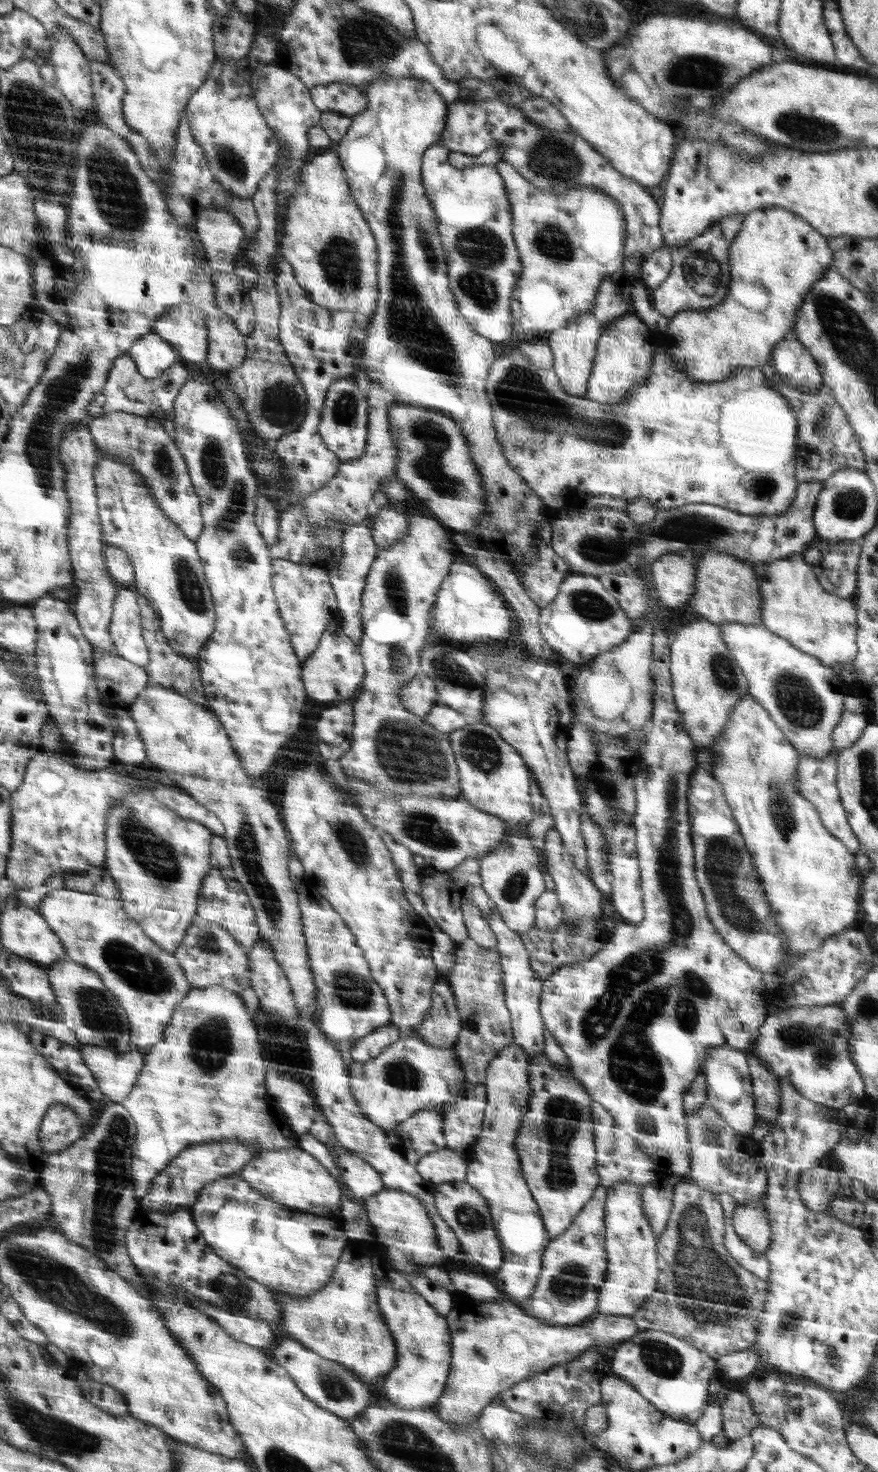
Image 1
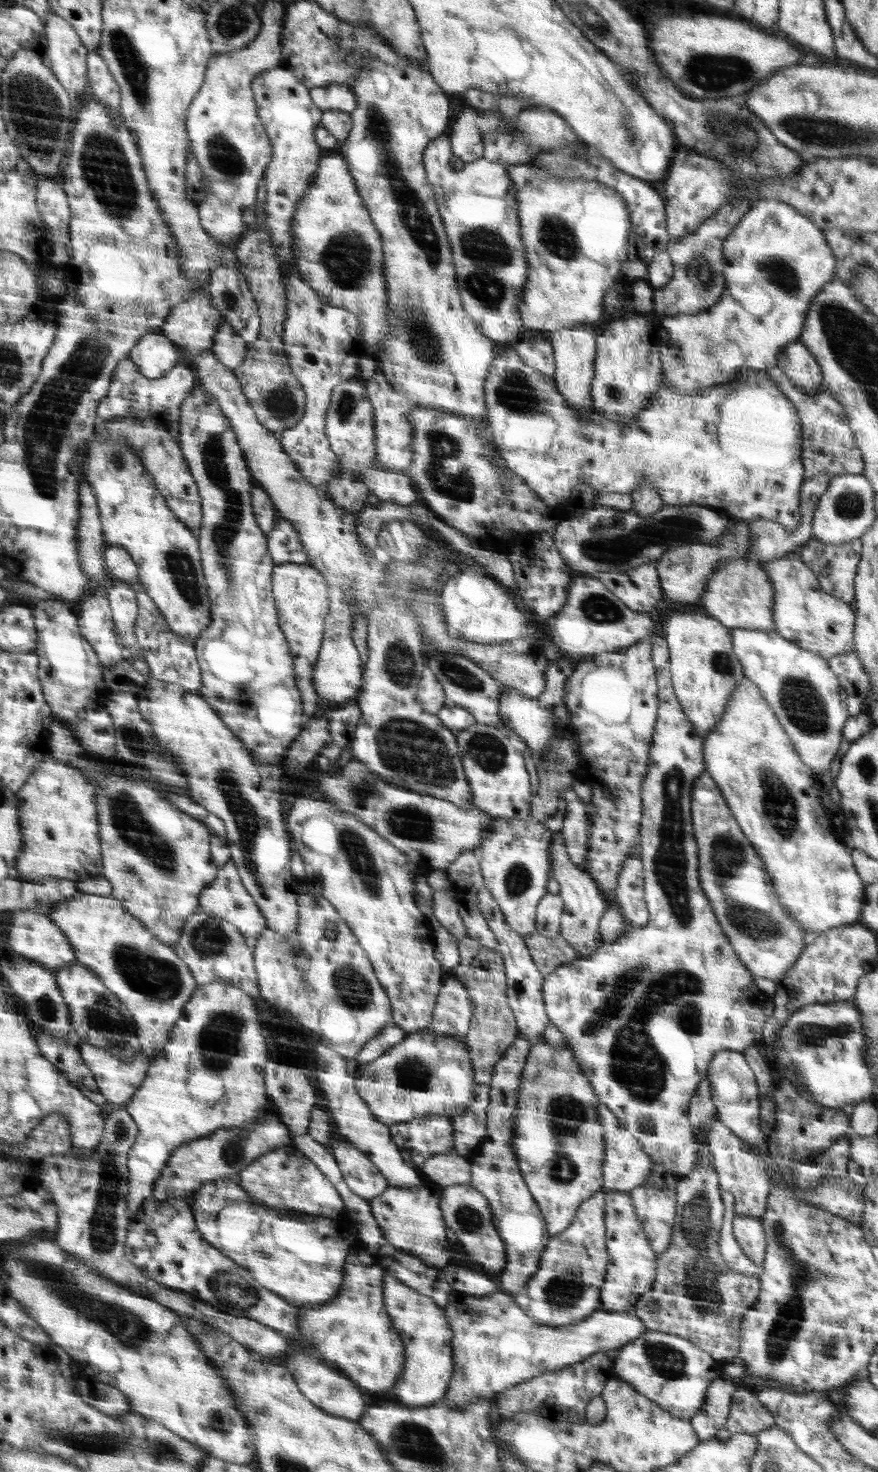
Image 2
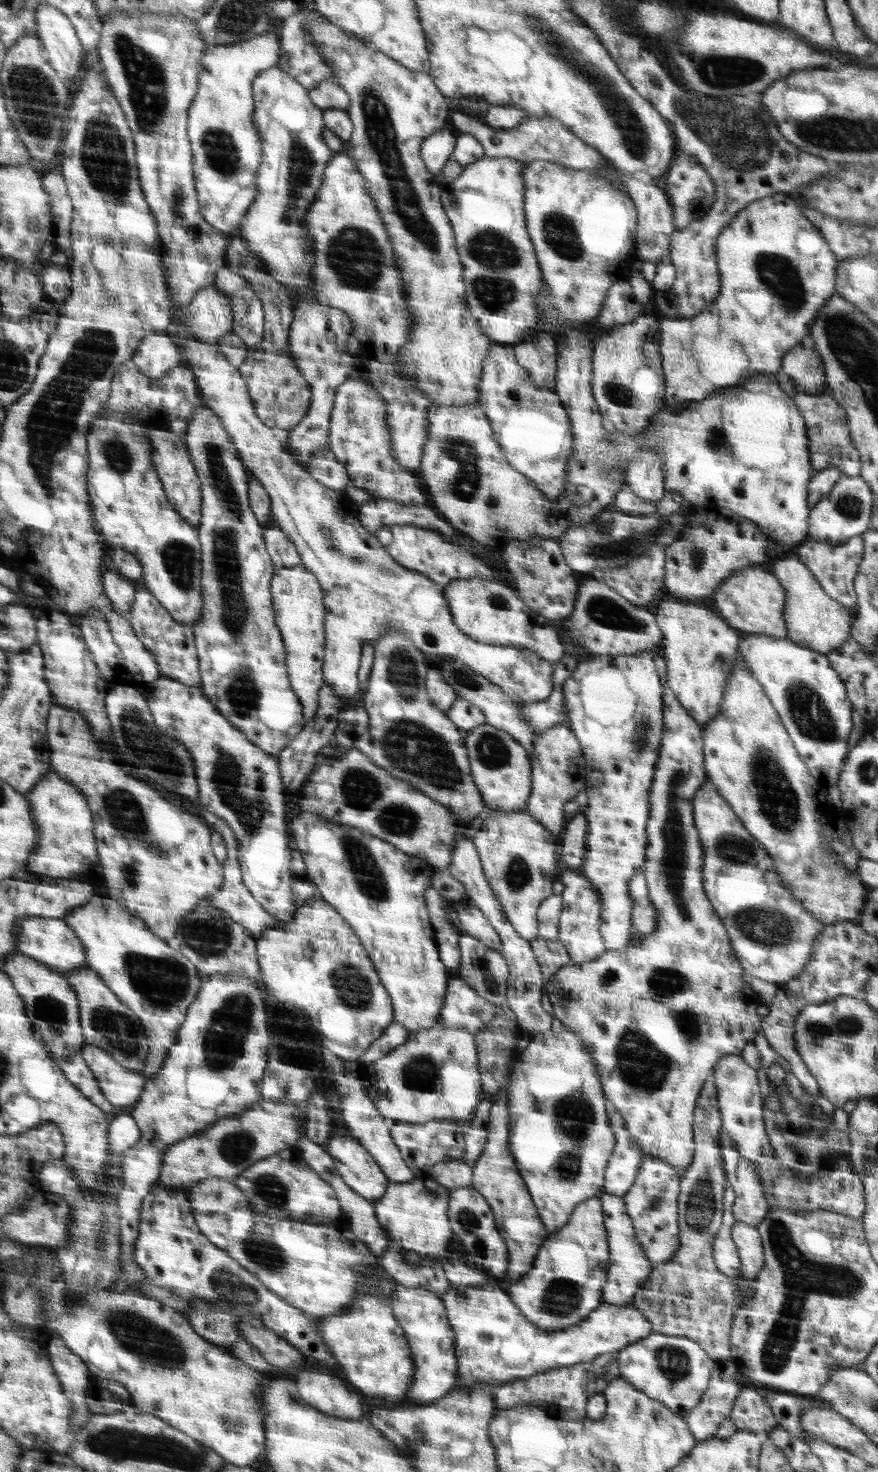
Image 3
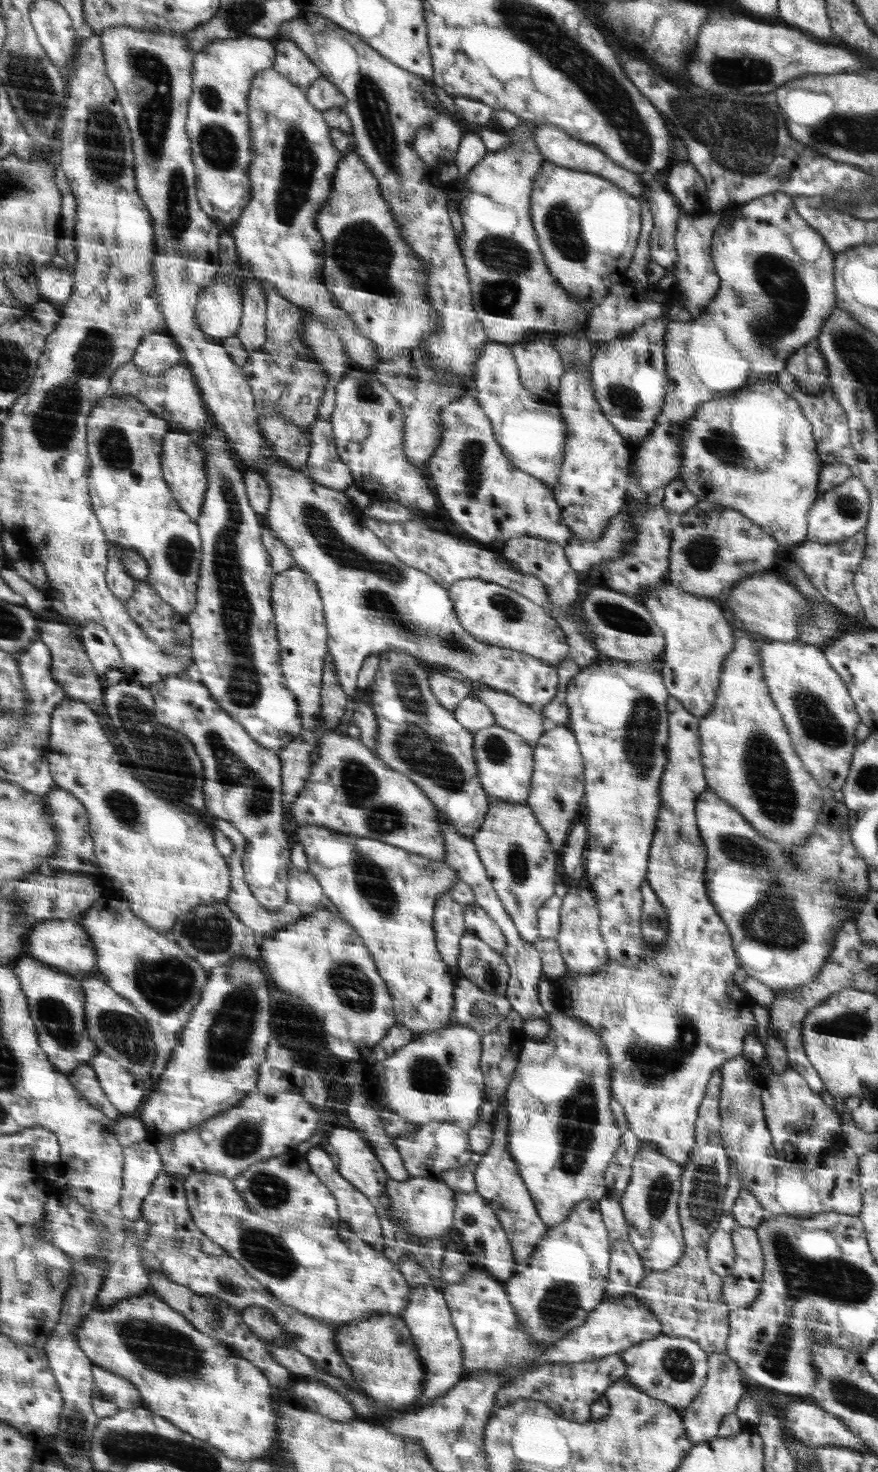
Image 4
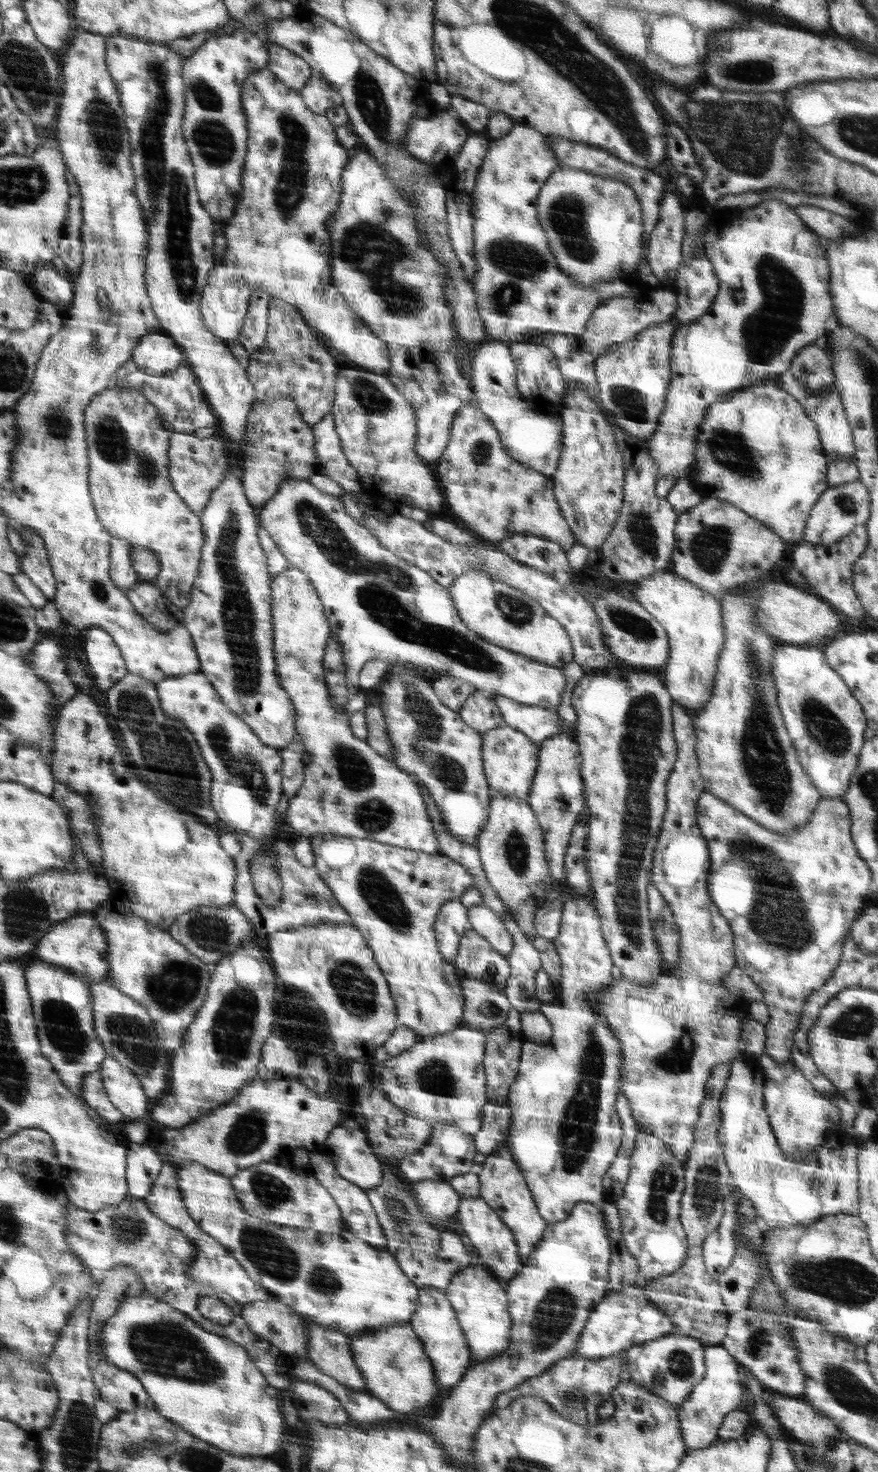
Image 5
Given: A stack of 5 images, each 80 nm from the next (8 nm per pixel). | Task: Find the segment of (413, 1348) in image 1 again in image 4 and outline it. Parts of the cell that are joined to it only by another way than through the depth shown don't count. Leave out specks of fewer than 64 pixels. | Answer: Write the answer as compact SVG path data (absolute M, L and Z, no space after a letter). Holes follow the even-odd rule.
M430 1284L413 1287L408 1308L400 1318L405 1320L409 1330L412 1331L420 1357L426 1366L427 1380L424 1386L426 1400L434 1402L438 1397L444 1397L445 1393L465 1376L464 1345L458 1337L457 1327L452 1323L444 1291L436 1290Z

